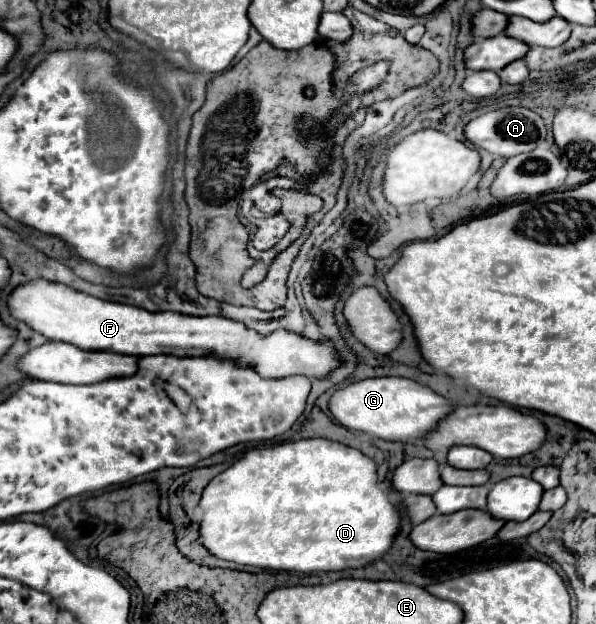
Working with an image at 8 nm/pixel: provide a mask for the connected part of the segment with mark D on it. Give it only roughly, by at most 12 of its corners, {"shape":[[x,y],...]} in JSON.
{"shape":[[250,450],[200,500],[222,560],[372,564],[400,532],[376,462]]}

